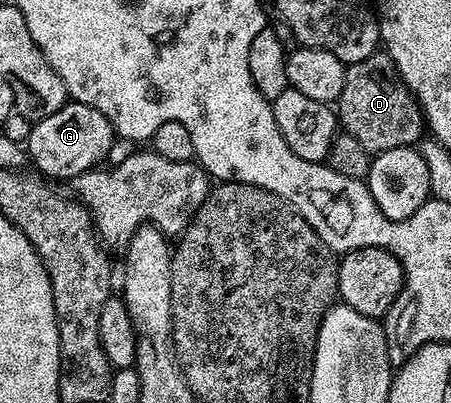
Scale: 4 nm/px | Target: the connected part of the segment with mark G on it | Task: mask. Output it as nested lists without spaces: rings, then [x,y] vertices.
[[[69,100],[63,108],[59,108],[59,112],[32,123],[27,139],[27,158],[42,170],[40,173],[46,179],[72,180],[104,163],[101,161],[108,156],[113,142],[115,143],[113,125],[109,123],[107,116],[103,116],[103,112],[82,102]]]

